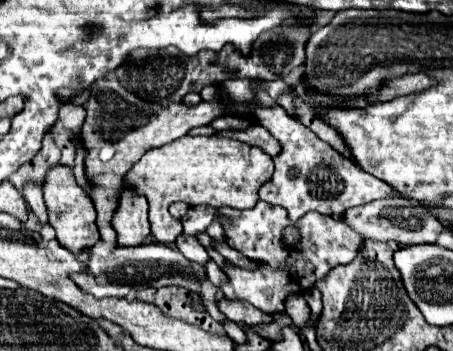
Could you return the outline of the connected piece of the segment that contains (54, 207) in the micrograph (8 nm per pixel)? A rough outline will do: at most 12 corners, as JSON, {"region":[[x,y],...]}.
{"region":[[72,170],[42,184],[58,242],[74,254],[100,240],[96,208]]}

